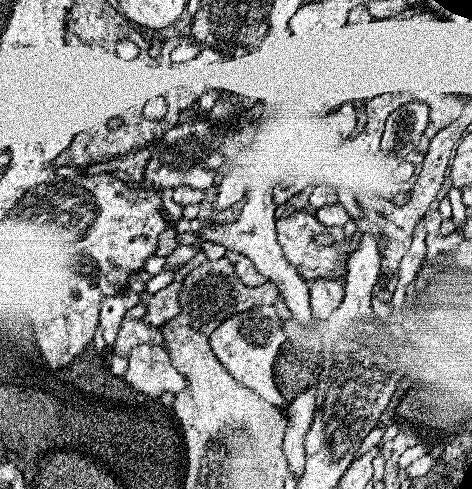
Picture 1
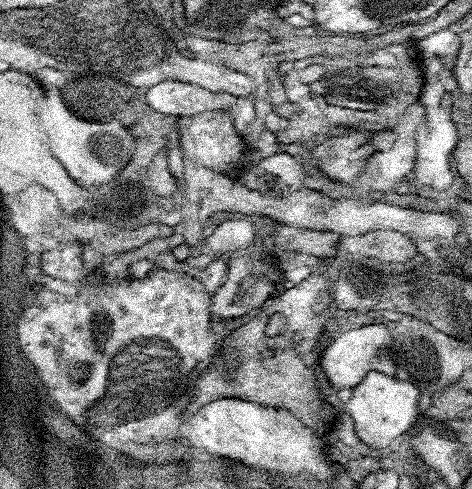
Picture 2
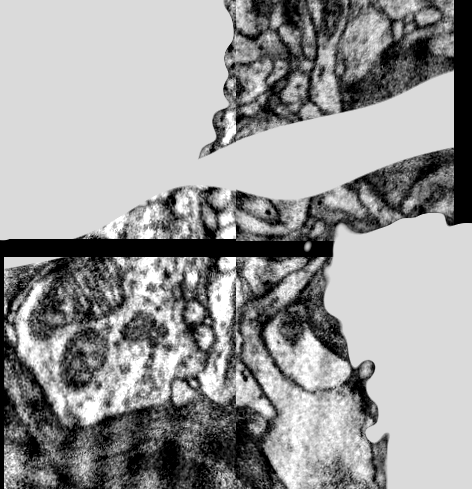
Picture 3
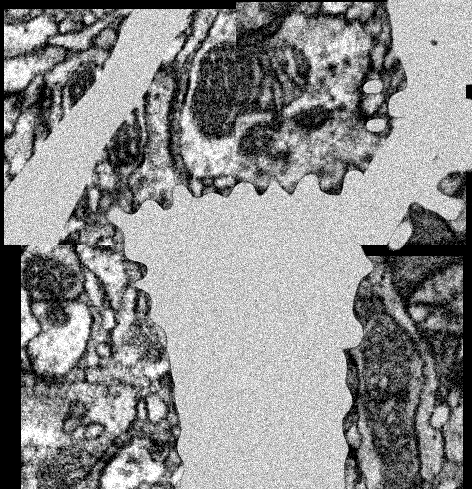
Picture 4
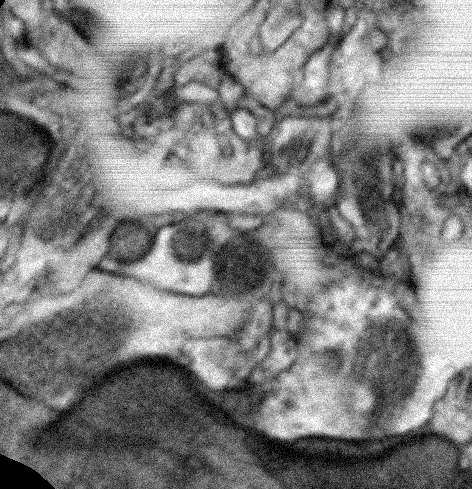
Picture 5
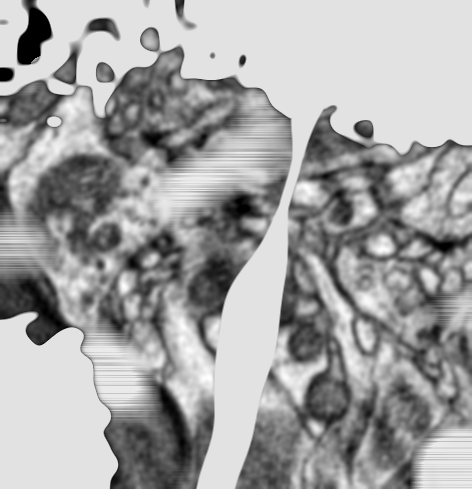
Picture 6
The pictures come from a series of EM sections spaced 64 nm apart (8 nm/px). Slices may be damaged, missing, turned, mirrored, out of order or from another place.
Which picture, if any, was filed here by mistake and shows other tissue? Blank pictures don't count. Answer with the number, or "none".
none

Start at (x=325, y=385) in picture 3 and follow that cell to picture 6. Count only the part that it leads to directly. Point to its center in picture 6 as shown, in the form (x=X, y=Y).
(x=297, y=353)

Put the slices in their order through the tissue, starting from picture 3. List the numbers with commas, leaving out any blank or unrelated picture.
3, 4, 2, 1, 5, 6

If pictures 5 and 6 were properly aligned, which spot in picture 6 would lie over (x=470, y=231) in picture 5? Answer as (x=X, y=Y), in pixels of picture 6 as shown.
(x=172, y=63)

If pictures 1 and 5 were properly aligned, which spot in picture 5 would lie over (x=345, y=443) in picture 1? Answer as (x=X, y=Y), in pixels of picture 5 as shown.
(x=37, y=233)

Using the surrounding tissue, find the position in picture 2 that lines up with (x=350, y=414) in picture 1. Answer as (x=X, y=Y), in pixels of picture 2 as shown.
(x=65, y=30)

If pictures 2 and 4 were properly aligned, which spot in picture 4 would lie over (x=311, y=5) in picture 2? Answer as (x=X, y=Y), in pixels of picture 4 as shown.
(x=209, y=180)

